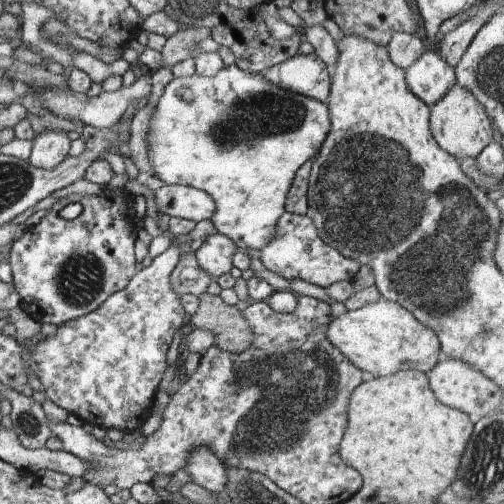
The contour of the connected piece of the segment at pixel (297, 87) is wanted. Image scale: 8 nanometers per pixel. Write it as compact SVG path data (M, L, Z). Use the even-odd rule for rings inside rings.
M298 53L284 62L261 71L270 84L328 104L331 90L331 69L316 53Z

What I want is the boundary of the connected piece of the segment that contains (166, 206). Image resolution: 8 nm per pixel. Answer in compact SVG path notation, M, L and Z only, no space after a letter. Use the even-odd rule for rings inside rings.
M180 185L162 186L154 191L157 211L161 215L192 220L208 220L216 212L214 198L200 189Z

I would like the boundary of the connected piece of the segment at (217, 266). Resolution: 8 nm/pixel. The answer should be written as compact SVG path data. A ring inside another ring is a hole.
M215 231L206 238L195 255L200 268L216 280L232 270L236 250L238 250L237 246L228 236Z

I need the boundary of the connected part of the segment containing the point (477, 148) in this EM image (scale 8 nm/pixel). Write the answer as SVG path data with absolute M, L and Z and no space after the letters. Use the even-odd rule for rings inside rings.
M456 83L436 104L430 106L429 125L432 136L448 154L459 162L463 158L476 158L486 146L496 140L493 122L475 94Z

